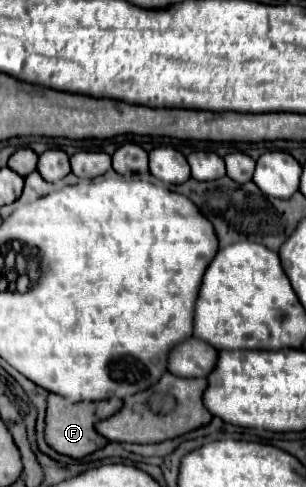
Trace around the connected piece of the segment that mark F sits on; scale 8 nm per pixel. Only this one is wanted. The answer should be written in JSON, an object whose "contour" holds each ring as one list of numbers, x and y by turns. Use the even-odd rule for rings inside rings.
{"contour":[[48,394,46,398,46,444,58,454,66,454,70,458,84,458,86,454,108,444,104,436,94,430,94,424,106,416,112,416,122,404,118,398,98,400,98,402,70,402,58,394]]}

